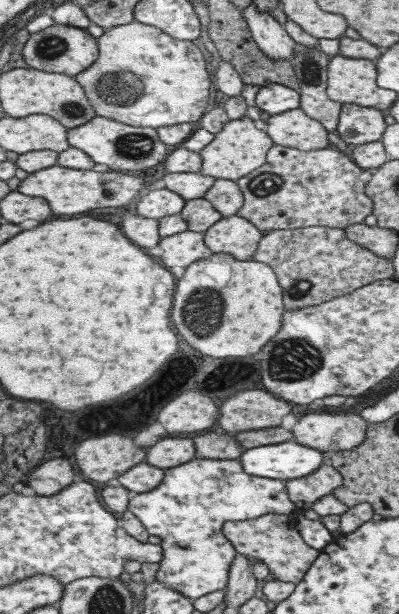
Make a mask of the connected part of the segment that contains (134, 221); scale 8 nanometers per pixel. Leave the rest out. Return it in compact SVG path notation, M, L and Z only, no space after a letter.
M120 213L123 223L121 223L121 231L123 235L135 243L137 247L151 247L157 246L160 240L157 228L156 219L147 219L147 217L141 217L139 215L129 213Z

